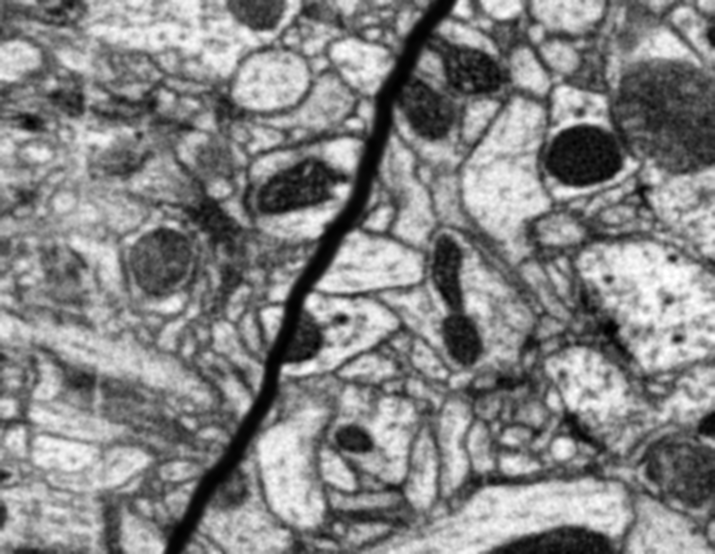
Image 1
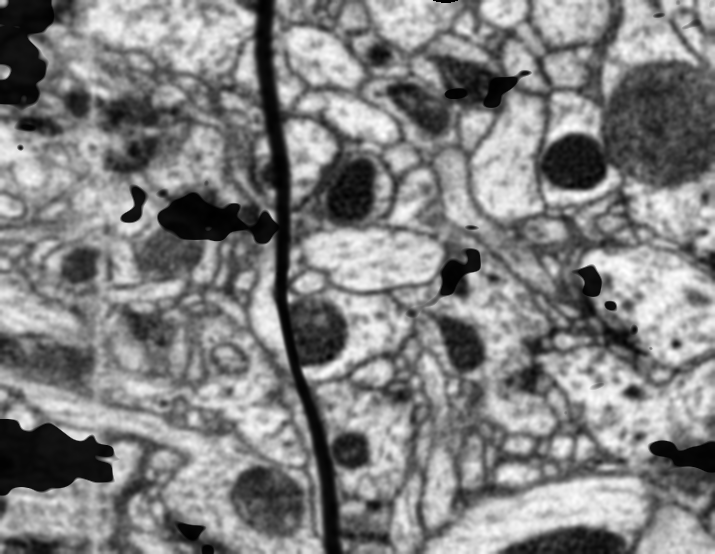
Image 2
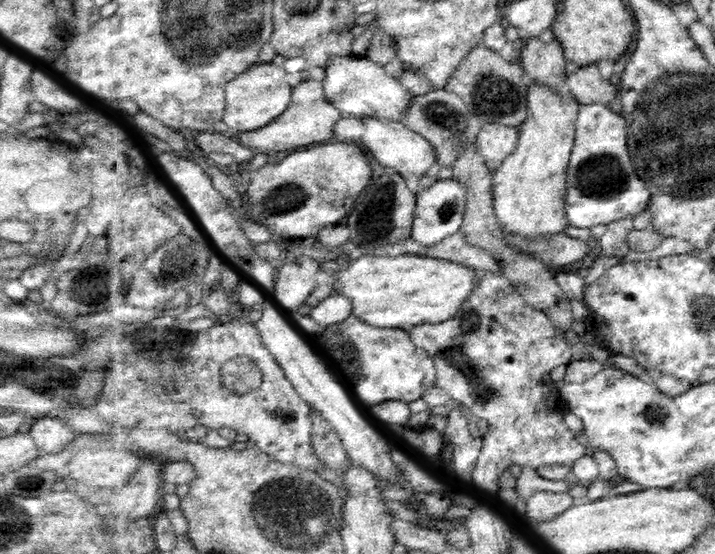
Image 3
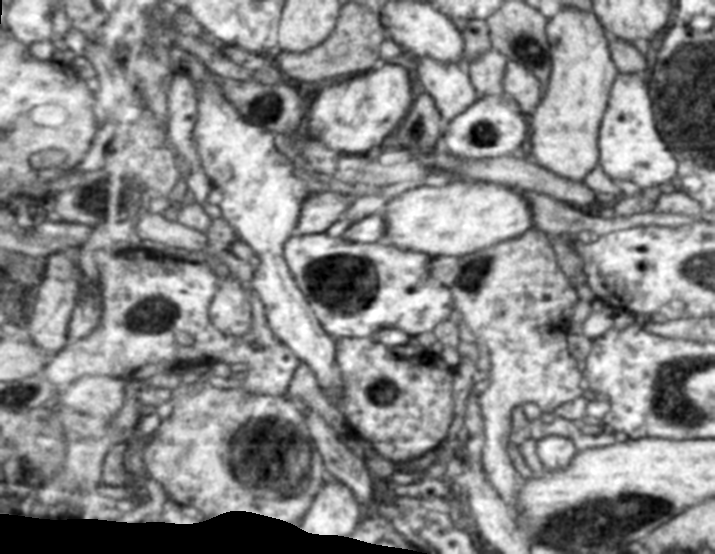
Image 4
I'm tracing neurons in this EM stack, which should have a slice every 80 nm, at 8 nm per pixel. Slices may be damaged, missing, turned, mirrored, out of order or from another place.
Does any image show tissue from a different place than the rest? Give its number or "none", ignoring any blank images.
none

